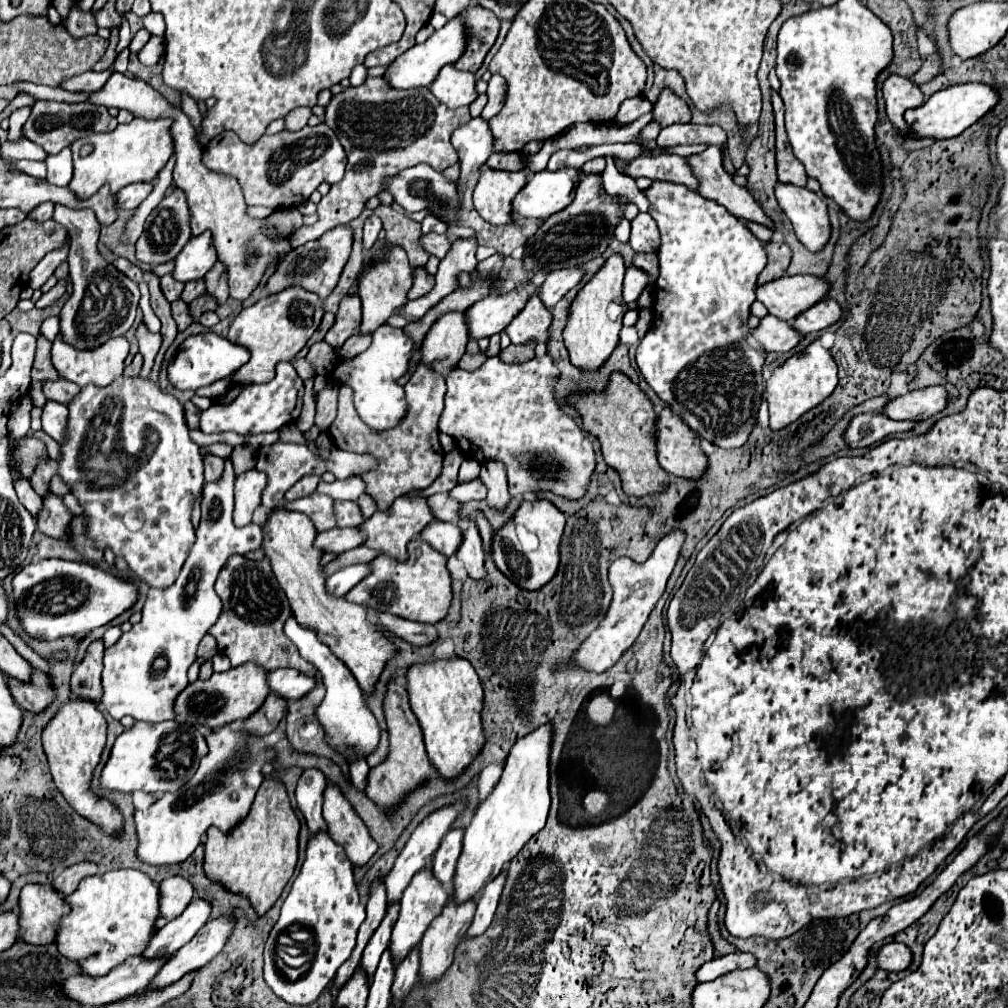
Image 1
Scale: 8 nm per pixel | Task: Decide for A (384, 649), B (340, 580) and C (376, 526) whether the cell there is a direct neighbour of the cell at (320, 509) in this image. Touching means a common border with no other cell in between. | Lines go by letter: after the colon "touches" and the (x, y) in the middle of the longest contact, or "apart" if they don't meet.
A: touches (302, 513)
B: apart
C: apart

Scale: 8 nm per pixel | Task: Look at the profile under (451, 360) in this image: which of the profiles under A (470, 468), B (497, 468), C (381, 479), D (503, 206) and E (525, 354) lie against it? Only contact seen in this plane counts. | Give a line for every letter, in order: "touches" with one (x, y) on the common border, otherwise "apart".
A: apart
B: apart
C: touches (432, 370)
D: apart
E: apart

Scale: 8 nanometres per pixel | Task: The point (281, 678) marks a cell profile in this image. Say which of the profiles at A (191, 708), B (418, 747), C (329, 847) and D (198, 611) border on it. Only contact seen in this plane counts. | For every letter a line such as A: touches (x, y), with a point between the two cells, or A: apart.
A: touches (267, 683)
B: apart
C: apart
D: apart

